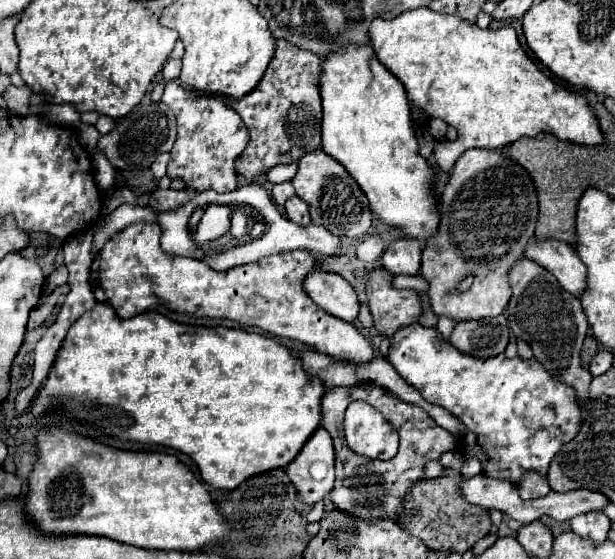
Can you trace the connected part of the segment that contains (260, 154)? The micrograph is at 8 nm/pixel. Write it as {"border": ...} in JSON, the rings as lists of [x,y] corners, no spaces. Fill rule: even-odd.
{"border":[[[277,40],[273,60],[269,62],[263,78],[257,88],[243,98],[231,100],[231,96],[209,96],[207,92],[193,90],[195,98],[207,96],[231,104],[245,122],[249,130],[249,144],[235,164],[239,176],[257,178],[277,164],[297,162],[297,158],[321,146],[321,64],[323,62],[317,54],[301,50],[287,40]]]}

